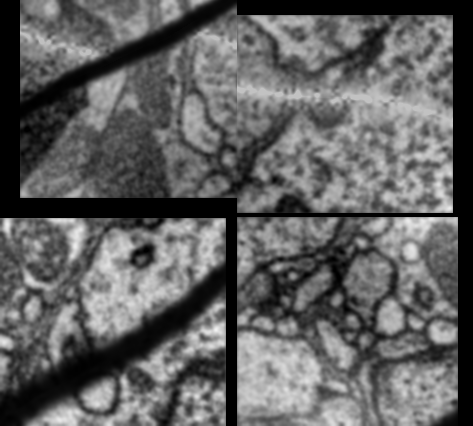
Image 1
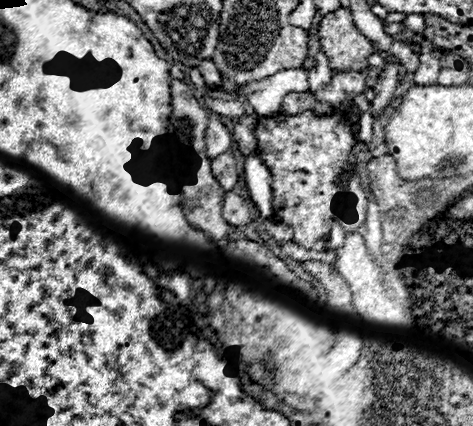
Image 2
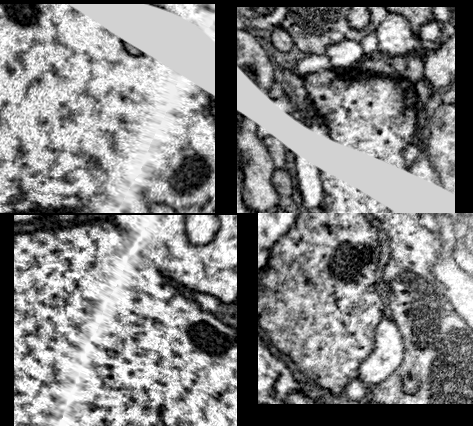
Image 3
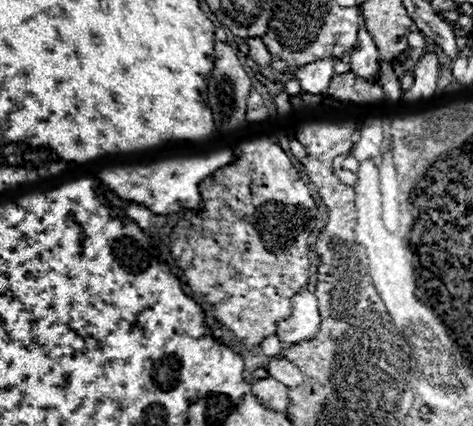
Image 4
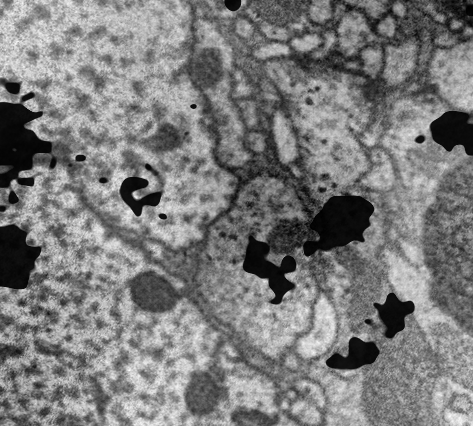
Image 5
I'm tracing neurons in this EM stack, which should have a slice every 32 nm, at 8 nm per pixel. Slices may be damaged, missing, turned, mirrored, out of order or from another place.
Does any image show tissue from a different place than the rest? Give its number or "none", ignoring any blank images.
none

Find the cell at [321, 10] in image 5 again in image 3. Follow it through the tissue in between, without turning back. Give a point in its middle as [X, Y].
[360, 17]

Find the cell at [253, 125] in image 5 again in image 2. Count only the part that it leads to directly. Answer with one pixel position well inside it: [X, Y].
[225, 169]

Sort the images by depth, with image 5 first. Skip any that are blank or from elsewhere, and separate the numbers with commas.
5, 3, 1, 4, 2

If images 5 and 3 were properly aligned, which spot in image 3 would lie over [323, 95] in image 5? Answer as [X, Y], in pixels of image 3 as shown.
[362, 108]

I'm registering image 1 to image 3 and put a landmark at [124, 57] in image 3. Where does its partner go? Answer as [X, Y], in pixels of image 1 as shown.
[153, 266]

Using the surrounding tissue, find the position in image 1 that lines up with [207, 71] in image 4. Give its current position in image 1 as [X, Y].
[88, 336]

